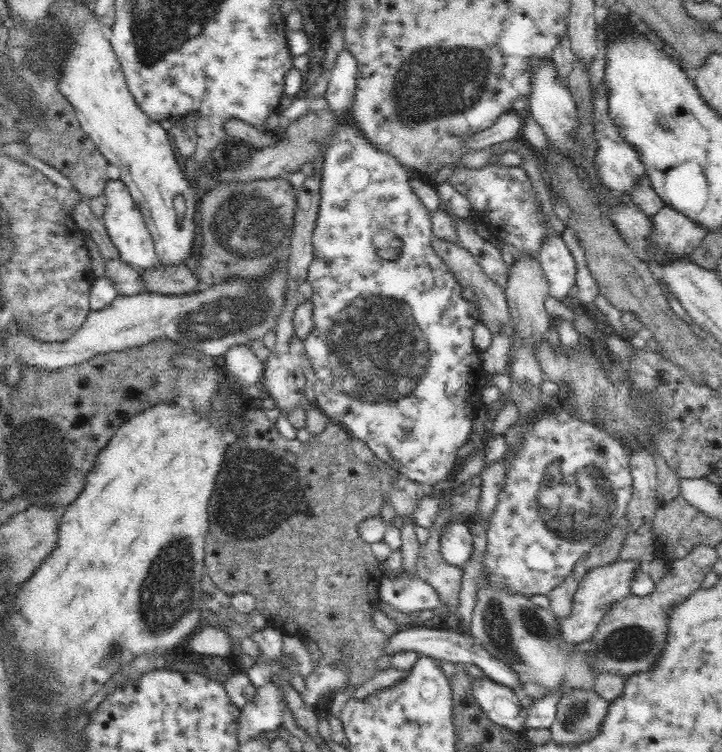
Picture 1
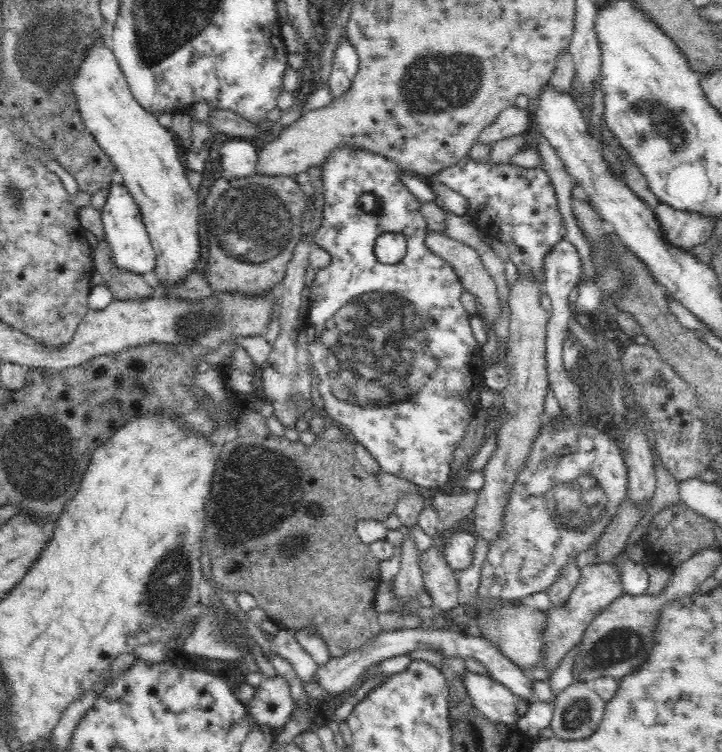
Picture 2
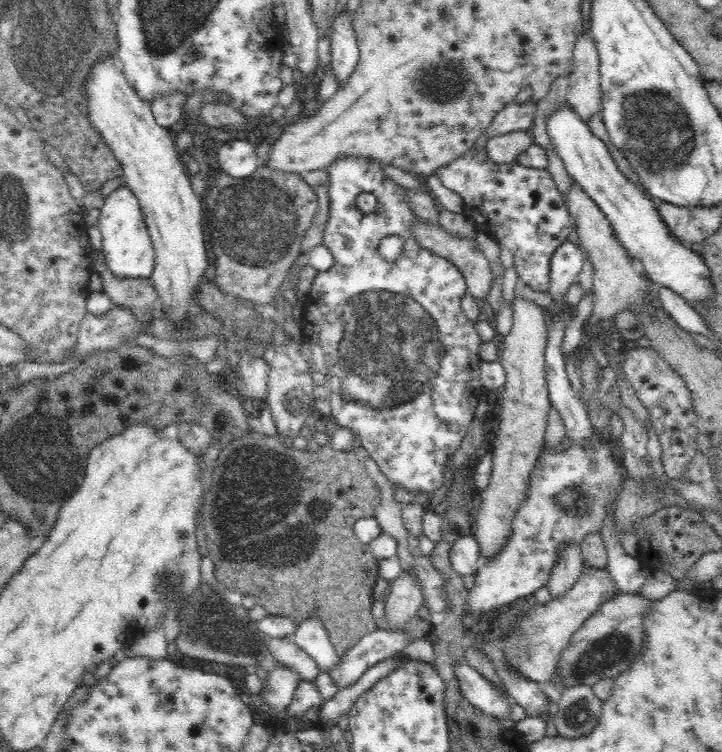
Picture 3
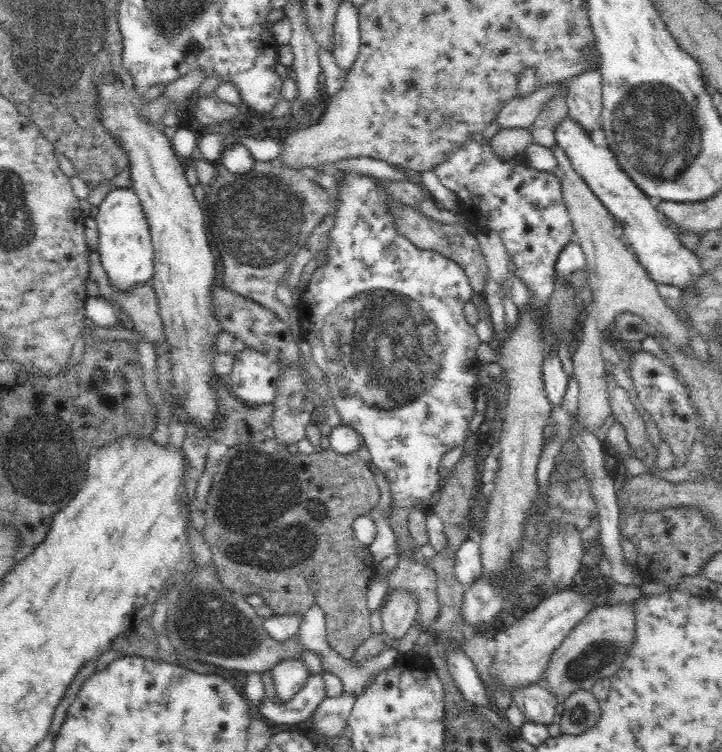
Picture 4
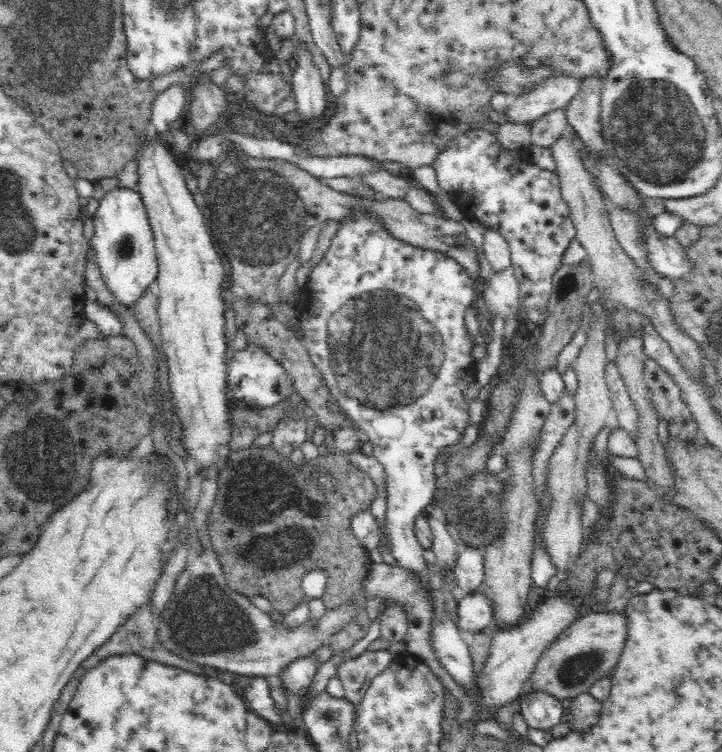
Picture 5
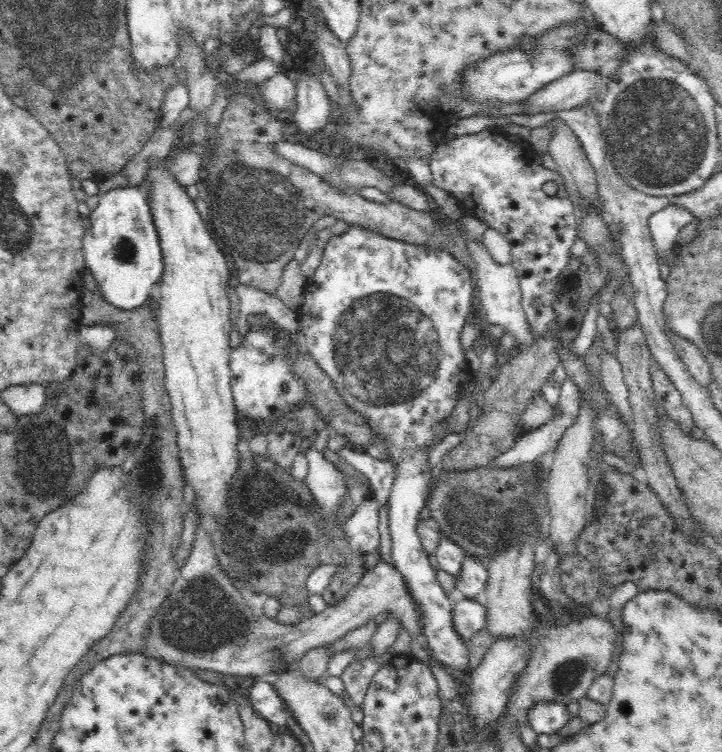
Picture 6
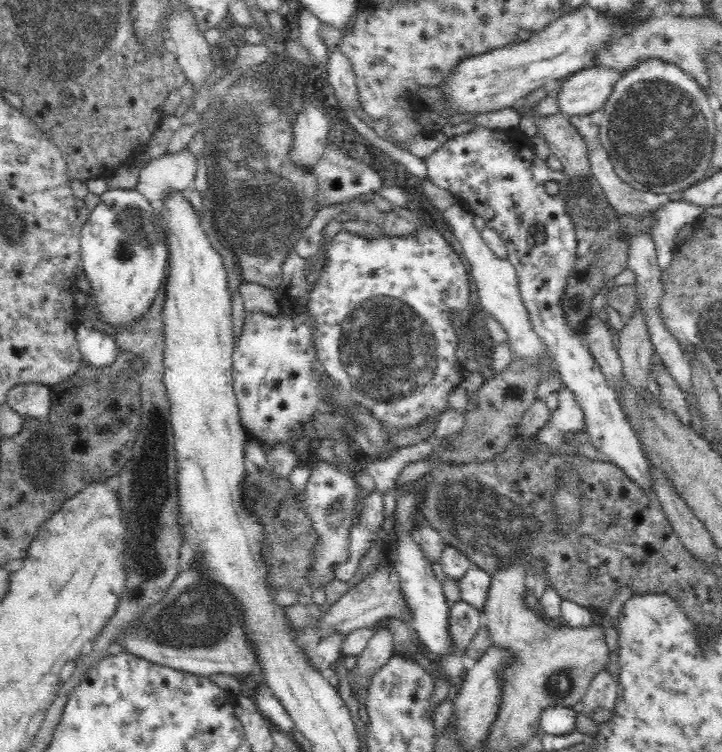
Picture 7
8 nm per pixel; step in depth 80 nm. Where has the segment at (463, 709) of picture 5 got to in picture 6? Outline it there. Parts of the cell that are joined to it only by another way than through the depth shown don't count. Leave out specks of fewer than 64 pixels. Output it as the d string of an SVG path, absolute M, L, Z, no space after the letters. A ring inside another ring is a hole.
M200 517L197 519L196 540L194 541L192 552L186 564L178 569L176 580L172 585L166 602L161 605L153 620L149 623L146 644L144 644L145 650L142 654L161 660L161 662L188 668L193 671L200 669L213 671L214 674L238 674L238 676L251 675L254 677L266 674L273 675L278 673L285 665L286 667L296 665L304 657L304 654L312 648L328 647L329 644L341 640L352 630L366 626L370 620L374 620L381 613L396 616L401 626L412 636L411 656L419 662L430 665L429 668L438 683L441 704L448 706L448 702L452 698L461 696L463 690L458 677L430 656L429 647L423 634L424 624L420 605L409 594L404 577L392 563L380 560L374 567L366 570L358 585L338 604L328 605L323 612L314 613L310 618L304 618L300 624L279 624L276 619L267 618L265 615L254 616L252 608L242 598L237 585L226 575L226 571L218 563L218 554L213 539L211 523L208 518Z

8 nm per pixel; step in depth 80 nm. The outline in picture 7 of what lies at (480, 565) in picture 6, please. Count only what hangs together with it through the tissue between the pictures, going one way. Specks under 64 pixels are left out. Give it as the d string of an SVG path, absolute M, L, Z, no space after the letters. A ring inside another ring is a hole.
M472 563L459 582L462 601L472 605L473 608L484 614L484 604L488 600L490 584L492 584L491 574Z

